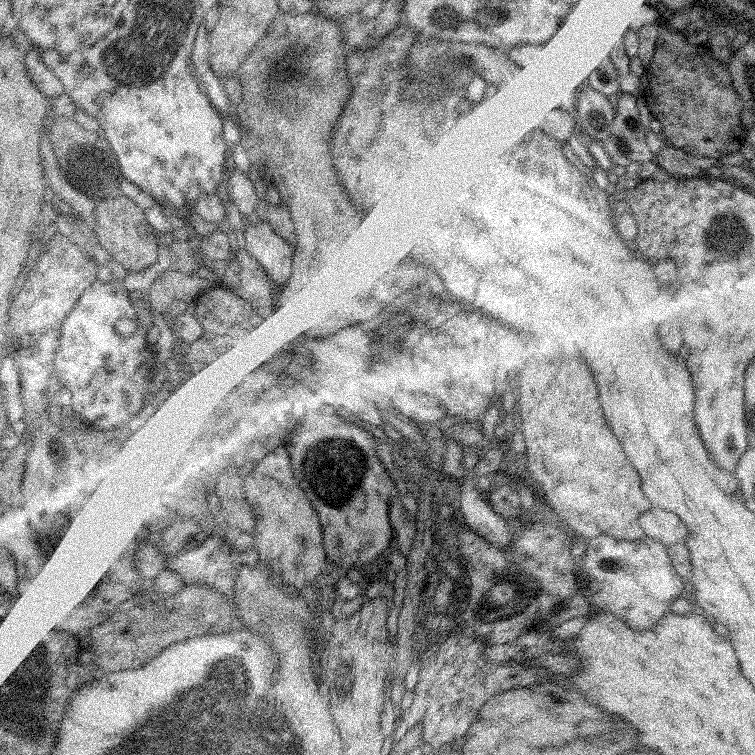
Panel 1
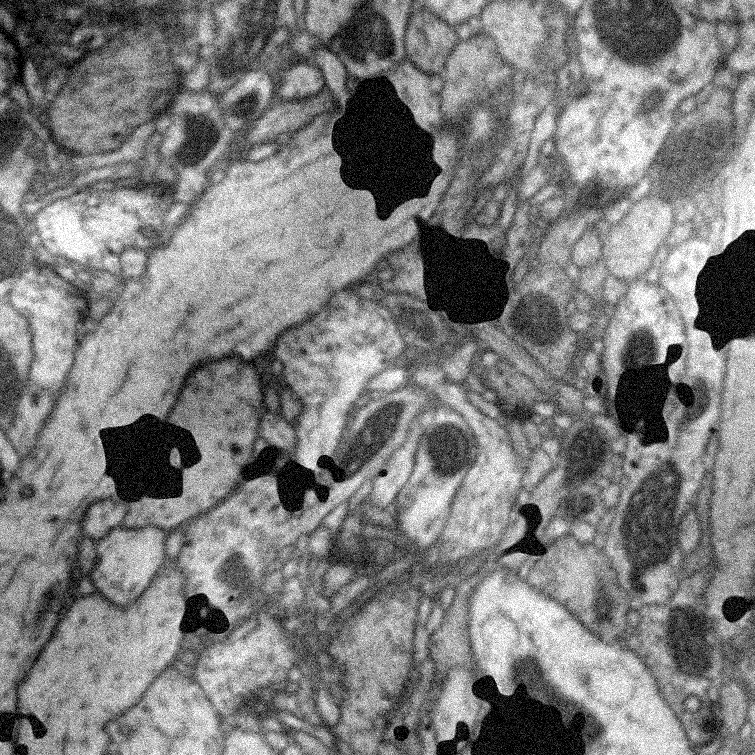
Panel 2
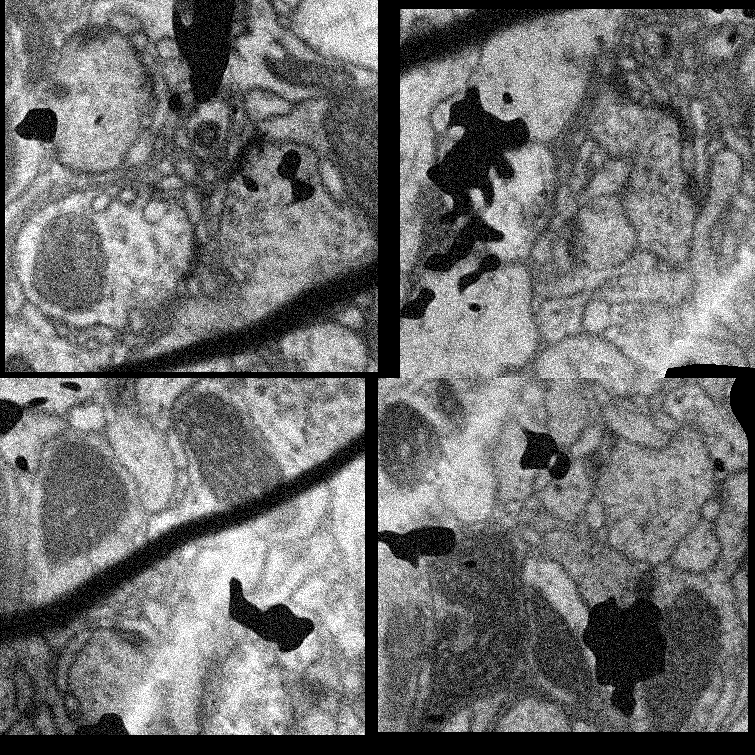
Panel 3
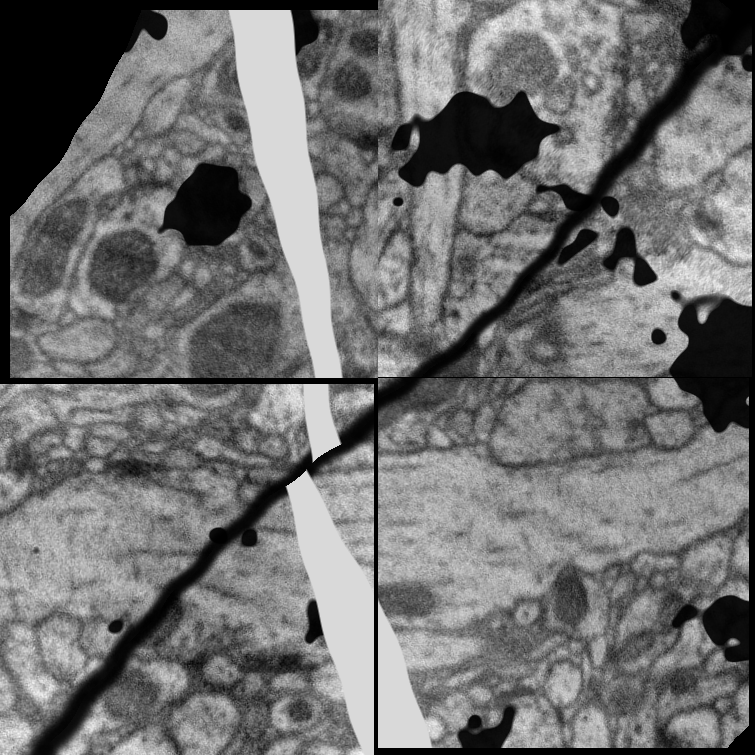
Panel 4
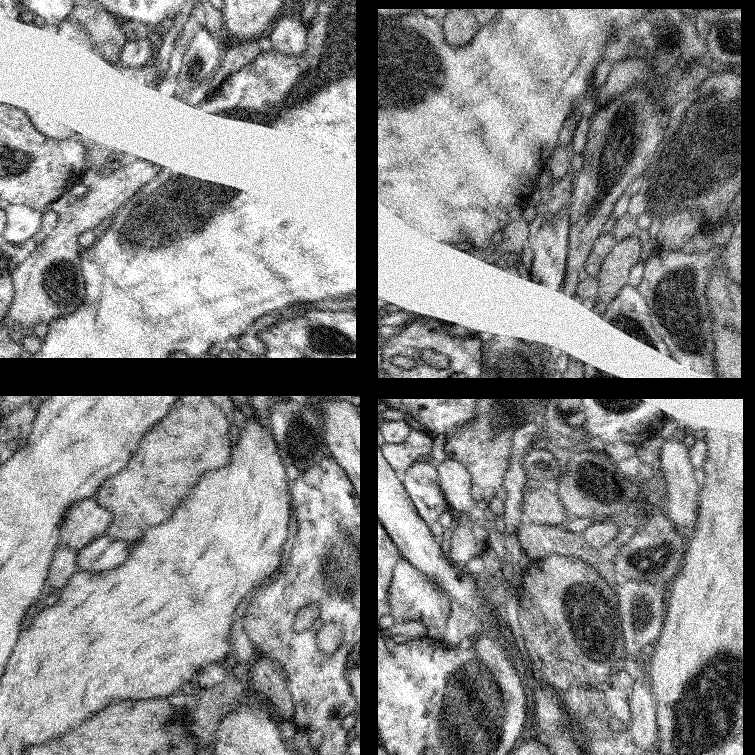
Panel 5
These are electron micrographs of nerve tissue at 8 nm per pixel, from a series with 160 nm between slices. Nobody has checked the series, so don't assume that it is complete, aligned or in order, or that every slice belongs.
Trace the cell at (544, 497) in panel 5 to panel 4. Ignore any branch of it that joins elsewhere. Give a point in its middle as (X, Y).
(324, 191)

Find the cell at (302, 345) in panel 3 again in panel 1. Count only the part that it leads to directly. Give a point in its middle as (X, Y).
(425, 409)

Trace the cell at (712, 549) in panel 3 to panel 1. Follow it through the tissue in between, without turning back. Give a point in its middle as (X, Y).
(0, 563)

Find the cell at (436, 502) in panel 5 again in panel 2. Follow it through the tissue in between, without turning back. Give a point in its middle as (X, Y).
(447, 452)

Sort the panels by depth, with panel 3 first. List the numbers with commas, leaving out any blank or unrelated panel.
3, 1, 2, 4, 5

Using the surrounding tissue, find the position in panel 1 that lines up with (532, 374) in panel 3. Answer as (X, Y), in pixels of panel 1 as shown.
(619, 741)

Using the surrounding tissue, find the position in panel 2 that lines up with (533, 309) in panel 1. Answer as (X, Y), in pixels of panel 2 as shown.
(269, 304)

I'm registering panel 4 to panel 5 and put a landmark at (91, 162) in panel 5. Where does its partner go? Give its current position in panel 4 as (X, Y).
(471, 698)

